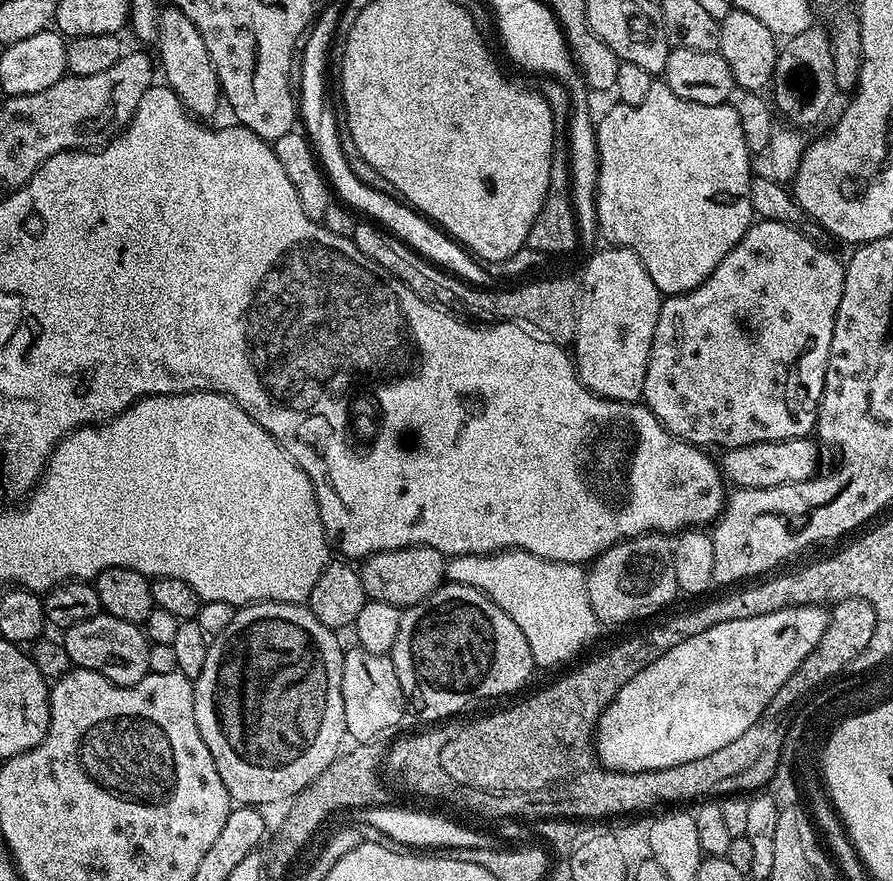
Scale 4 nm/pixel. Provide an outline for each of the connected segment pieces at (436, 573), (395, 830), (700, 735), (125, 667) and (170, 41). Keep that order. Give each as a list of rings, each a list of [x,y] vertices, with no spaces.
[[[412,546],[369,556],[359,565],[358,571],[367,599],[390,602],[390,606],[403,610],[422,602],[445,583],[445,563],[444,553],[426,546]]]
[[[387,804],[382,807],[363,808],[357,811],[357,821],[372,829],[375,833],[382,833],[389,841],[404,848],[414,850],[474,850],[474,852],[491,851],[501,847],[502,842],[488,832],[468,828],[458,822],[454,822],[444,816],[426,812],[424,810],[412,810],[410,808],[392,808]]]
[[[795,604],[793,608],[774,610],[770,614],[758,614],[754,618],[738,618],[734,622],[722,622],[718,626],[710,626],[710,630],[702,630],[702,634],[694,634],[694,638],[686,638],[686,642],[678,642],[678,646],[666,650],[662,658],[638,670],[638,674],[634,674],[634,678],[630,678],[630,682],[626,682],[626,686],[622,686],[622,690],[618,690],[616,697],[604,708],[594,733],[595,759],[597,756],[604,763],[601,765],[609,772],[649,772],[670,766],[682,766],[682,762],[694,762],[694,758],[706,758],[706,754],[714,754],[714,750],[722,750],[722,746],[734,742],[734,738],[742,738],[746,730],[761,723],[770,706],[770,698],[774,698],[774,694],[777,694],[786,680],[798,670],[803,659],[818,646],[819,639],[827,628],[828,618],[827,607],[819,604]]]
[[[101,614],[63,629],[62,643],[66,646],[66,654],[70,654],[75,667],[94,670],[94,674],[102,674],[102,678],[123,688],[134,686],[148,676],[150,641],[139,624]]]
[[[171,4],[165,5],[159,14],[156,46],[160,54],[158,62],[159,65],[160,62],[162,64],[167,87],[178,94],[184,108],[197,119],[210,119],[208,117],[215,114],[218,104],[222,102],[220,79],[206,48],[206,42],[203,41],[198,28],[194,26],[193,20],[187,18],[180,8]]]

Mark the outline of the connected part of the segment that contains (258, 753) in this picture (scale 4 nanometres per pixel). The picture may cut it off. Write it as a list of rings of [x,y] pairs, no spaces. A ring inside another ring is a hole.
[[[253,602],[245,604],[239,609],[234,618],[234,622],[230,622],[230,626],[226,626],[226,630],[222,630],[222,634],[215,637],[209,643],[208,653],[206,654],[206,666],[202,666],[202,674],[198,674],[198,678],[194,682],[192,693],[194,694],[194,718],[198,722],[198,730],[202,734],[202,742],[206,742],[206,746],[210,750],[210,754],[214,758],[214,766],[218,766],[218,774],[222,774],[222,782],[226,786],[226,790],[231,794],[233,801],[240,806],[265,806],[264,804],[276,804],[279,800],[285,802],[291,801],[303,790],[310,782],[314,782],[314,778],[318,778],[318,774],[322,774],[322,770],[326,770],[326,766],[330,766],[330,762],[334,762],[342,751],[340,743],[346,740],[346,729],[344,726],[344,703],[342,702],[342,670],[344,669],[344,653],[345,649],[340,648],[340,640],[333,629],[322,626],[322,622],[318,622],[318,618],[314,618],[314,614],[304,604],[274,604],[271,602]]]

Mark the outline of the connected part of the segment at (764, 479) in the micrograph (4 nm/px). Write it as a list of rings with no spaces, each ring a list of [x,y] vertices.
[[[799,436],[789,440],[771,440],[770,442],[754,442],[746,446],[727,449],[718,463],[722,475],[729,485],[736,488],[769,488],[808,480],[817,475],[820,464],[820,452],[815,439]]]

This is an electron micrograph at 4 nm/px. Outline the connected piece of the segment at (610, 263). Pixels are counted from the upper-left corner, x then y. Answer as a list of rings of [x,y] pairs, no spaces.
[[[604,246],[601,252],[596,252],[588,261],[584,264],[584,284],[582,280],[582,287],[578,292],[578,311],[576,313],[576,339],[574,341],[574,363],[576,365],[576,373],[580,376],[581,382],[588,387],[591,392],[598,394],[602,398],[607,400],[631,400],[633,402],[639,401],[644,394],[644,383],[646,382],[646,366],[648,365],[648,359],[650,358],[650,350],[652,349],[652,343],[654,342],[654,326],[658,322],[658,314],[660,313],[660,306],[662,303],[662,294],[658,290],[658,286],[654,286],[654,278],[650,278],[650,274],[646,274],[646,266],[642,266],[642,258],[638,258],[638,254],[634,254],[631,248],[621,248],[619,246]]]

